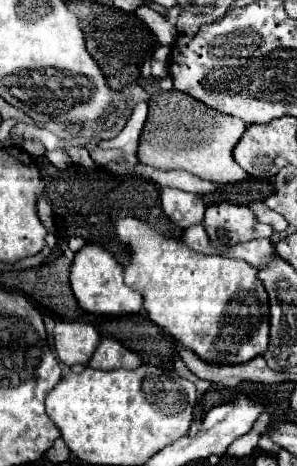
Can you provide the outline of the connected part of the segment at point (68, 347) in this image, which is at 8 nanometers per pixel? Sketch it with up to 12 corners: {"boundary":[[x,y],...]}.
{"boundary":[[57,322],[57,356],[87,364],[99,346],[91,324]]}

